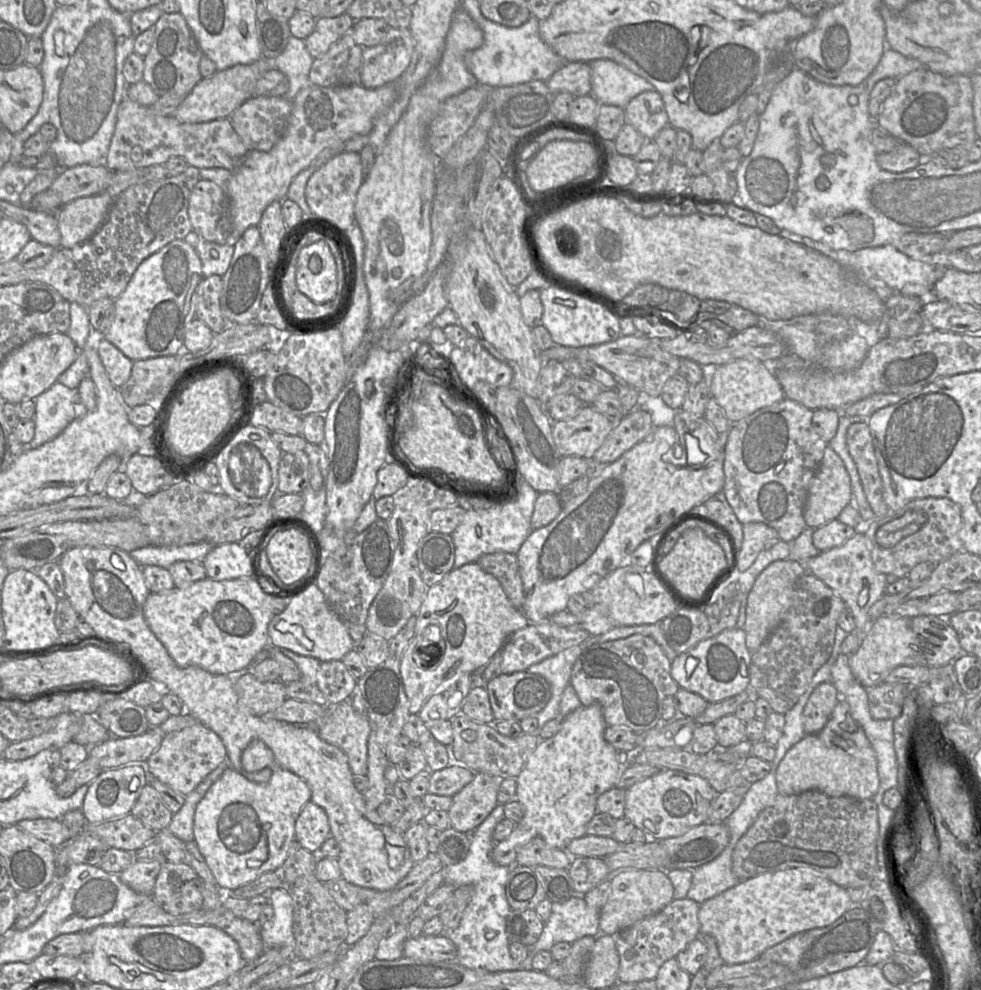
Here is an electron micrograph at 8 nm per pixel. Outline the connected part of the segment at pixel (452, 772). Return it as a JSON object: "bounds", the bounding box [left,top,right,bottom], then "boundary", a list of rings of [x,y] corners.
{"bounds":[428,765,475,797],"boundary":[[[451,765],[442,770],[431,772],[428,794],[453,797],[473,780],[475,774],[468,767]]]}

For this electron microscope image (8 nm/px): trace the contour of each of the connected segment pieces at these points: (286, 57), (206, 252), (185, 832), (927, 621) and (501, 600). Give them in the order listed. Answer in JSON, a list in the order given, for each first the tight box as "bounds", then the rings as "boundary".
[{"bounds":[272,35,314,100],"boundary":[[[291,35],[283,52],[272,61],[273,68],[281,71],[289,80],[289,90],[284,97],[293,100],[309,83],[309,73],[314,61],[305,41]]]},{"bounds":[185,229,234,278],"boundary":[[[193,229],[185,240],[195,248],[202,262],[202,274],[204,278],[211,275],[223,276],[226,273],[234,253],[234,245],[219,245],[209,242],[202,236],[197,235]]]},{"bounds":[168,762,229,842],"boundary":[[[228,762],[223,763],[209,773],[191,793],[185,796],[183,806],[178,812],[173,814],[168,829],[180,840],[184,842],[194,840],[193,821],[197,804],[229,766]]]},{"bounds":[849,616,962,687],"boundary":[[[881,616],[871,622],[859,648],[849,655],[855,679],[864,687],[883,683],[898,666],[942,667],[952,664],[962,652],[958,635],[948,619],[938,616]]]},{"bounds":[400,562,529,714],"boundary":[[[476,562],[452,569],[440,582],[430,586],[415,616],[415,634],[404,650],[400,664],[410,714],[419,713],[425,701],[453,678],[481,671],[514,632],[529,624],[523,612],[511,604],[500,582]]]}]

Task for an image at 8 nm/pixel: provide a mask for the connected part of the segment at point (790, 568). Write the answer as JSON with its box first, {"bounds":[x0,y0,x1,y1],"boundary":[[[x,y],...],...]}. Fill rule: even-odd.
{"bounds":[743,559,807,653],"boundary":[[[785,559],[772,562],[756,578],[747,597],[746,621],[743,627],[746,647],[751,653],[755,652],[780,624],[792,605],[796,582],[805,573],[807,572],[803,562]]]}

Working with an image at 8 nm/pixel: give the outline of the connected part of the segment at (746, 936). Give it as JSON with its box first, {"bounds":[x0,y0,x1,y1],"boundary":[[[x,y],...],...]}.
{"bounds":[700,869,854,964],"boundary":[[[785,869],[766,872],[740,881],[737,885],[700,904],[700,934],[710,934],[717,942],[725,964],[741,964],[760,957],[768,948],[804,931],[826,927],[854,907],[846,888],[812,869]]]}

